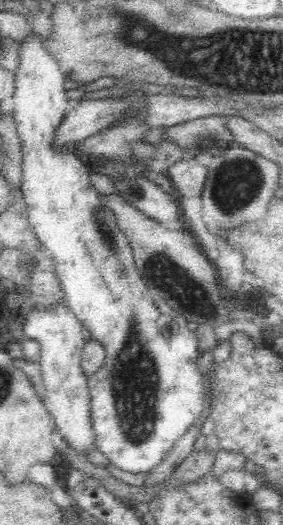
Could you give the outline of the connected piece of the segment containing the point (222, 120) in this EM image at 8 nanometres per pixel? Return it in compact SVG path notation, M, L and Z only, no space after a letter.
M208 113L162 128L164 142L178 147L185 158L195 158L200 153L206 153L211 158L224 156L236 143L229 116L224 114Z

